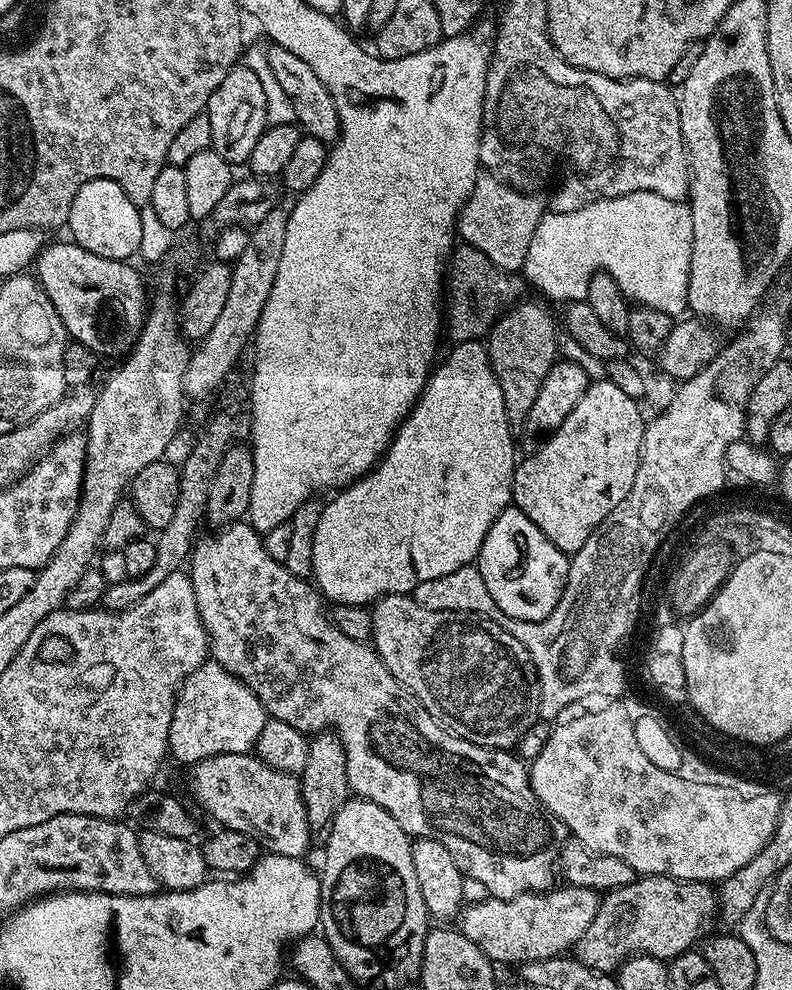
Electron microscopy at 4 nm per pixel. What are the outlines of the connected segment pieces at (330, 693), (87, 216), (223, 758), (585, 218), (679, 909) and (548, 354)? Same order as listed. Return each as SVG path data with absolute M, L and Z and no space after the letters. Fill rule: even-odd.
M237 522L221 527L217 532L220 533L212 537L201 535L195 541L190 557L192 585L198 602L198 612L204 623L204 629L208 631L211 659L217 660L226 671L238 677L243 684L248 684L250 690L254 690L254 694L262 702L264 711L271 719L286 722L286 726L294 726L299 732L305 734L317 734L325 729L335 732L336 737L340 739L346 750L346 774L348 775L349 789L359 799L369 800L382 806L382 810L390 813L394 822L398 822L398 826L402 826L402 830L409 838L429 836L434 838L434 842L442 842L442 846L446 846L446 850L450 850L450 854L454 854L454 862L458 862L460 871L465 876L478 878L486 885L489 897L497 896L505 900L527 892L546 892L553 887L558 880L560 848L554 840L548 838L544 828L542 830L538 828L534 832L526 832L526 830L518 832L516 824L508 824L504 828L492 828L492 824L468 824L468 820L472 820L472 812L476 812L476 820L480 820L480 812L492 812L492 804L500 804L500 800L496 800L496 796L492 796L492 784L480 784L480 780L504 780L504 789L524 786L530 778L529 769L528 772L524 769L527 768L525 761L511 751L483 748L474 742L458 738L453 732L447 732L421 706L419 700L398 682L398 678L394 678L394 674L390 674L390 670L386 670L386 666L375 648L362 641L355 641L354 638L348 638L342 634L342 631L338 630L338 626L332 622L331 615L326 611L326 606L324 610L325 601L322 599L321 593L307 579L290 574L290 570L286 570L281 561L270 558L270 554L266 554L266 546L261 533L255 532L251 524Z
M91 180L74 194L74 202L70 206L70 214L66 225L67 231L72 231L71 239L80 244L92 254L101 255L102 258L131 261L140 251L142 242L142 218L140 209L126 198L126 190L118 186L118 182L113 180Z
M252 752L218 754L187 769L192 796L217 820L220 828L248 832L278 856L303 857L308 848L308 819L300 793L300 781L291 772L279 772Z
M635 192L625 196L606 196L603 198L592 198L587 202L572 208L568 212L557 212L555 210L545 211L544 217L538 222L538 227L534 229L534 238L530 238L530 250L526 250L526 262L522 269L522 275L529 285L532 284L540 292L564 292L565 301L584 302L588 298L588 287L590 278L595 272L605 272L618 282L622 294L627 296L629 301L637 305L645 304L651 308L662 310L674 318L685 315L688 307L688 279L690 278L690 254L692 253L692 209L687 203L670 198L662 198L662 194L653 192Z
M641 875L630 886L603 893L598 914L594 914L594 922L576 943L574 955L595 972L605 974L615 973L631 956L653 956L670 962L701 939L704 923L717 912L718 892L711 883Z
M521 299L512 305L500 320L495 324L486 337L486 347L488 357L490 358L490 366L494 378L498 378L498 386L502 388L503 402L506 405L506 414L508 422L512 427L518 428L523 425L526 414L530 412L534 401L538 396L538 388L542 386L542 382L546 379L546 374L550 374L550 366L554 366L558 359L556 353L556 324L558 328L558 320L552 317L552 312L544 304L539 304L536 300Z

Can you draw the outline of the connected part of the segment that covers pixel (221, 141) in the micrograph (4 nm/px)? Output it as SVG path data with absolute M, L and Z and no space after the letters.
M237 62L230 70L230 74L222 78L218 90L210 94L206 115L210 118L211 148L222 154L222 158L226 158L226 162L230 165L247 165L258 138L262 138L265 128L269 125L266 93L262 90L262 81L258 79L258 74L254 74L251 66Z

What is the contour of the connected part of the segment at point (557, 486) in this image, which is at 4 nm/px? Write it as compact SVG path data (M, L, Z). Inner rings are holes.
M607 378L593 379L589 383L586 394L582 394L582 399L579 400L578 406L574 406L574 410L570 410L570 415L566 418L566 422L562 422L562 426L558 426L555 432L551 433L539 445L541 448L533 456L528 456L525 460L523 457L517 463L514 478L512 479L512 504L520 508L522 514L526 514L526 518L530 518L530 522L534 522L534 526L538 526L538 530L542 530L542 534L546 534L546 538L550 538L550 542L554 542L554 546L558 546L560 552L571 554L582 550L582 546L586 546L586 538L590 538L590 534L594 534L594 530L598 530L598 526L606 518L606 514L610 514L610 510L614 510L614 506L618 506L618 502L622 502L622 498L626 498L626 494L630 494L630 486L634 486L634 474L638 474L638 462L640 461L642 438L644 437L646 423L646 416L640 413L639 406L640 404L636 398L630 397L611 380Z

